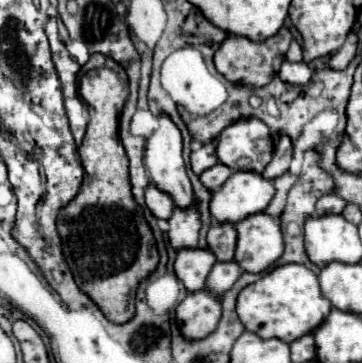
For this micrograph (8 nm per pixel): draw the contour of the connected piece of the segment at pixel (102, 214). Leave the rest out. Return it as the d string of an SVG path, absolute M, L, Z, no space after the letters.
M94 54L80 70L80 96L90 110L88 130L80 146L86 176L78 196L60 212L58 232L78 288L96 302L108 320L124 324L132 318L124 316L124 312L138 284L154 272L154 266L148 264L150 252L158 252L144 212L132 198L128 178L130 162L118 136L120 110L128 98L128 76L124 68L108 56Z

